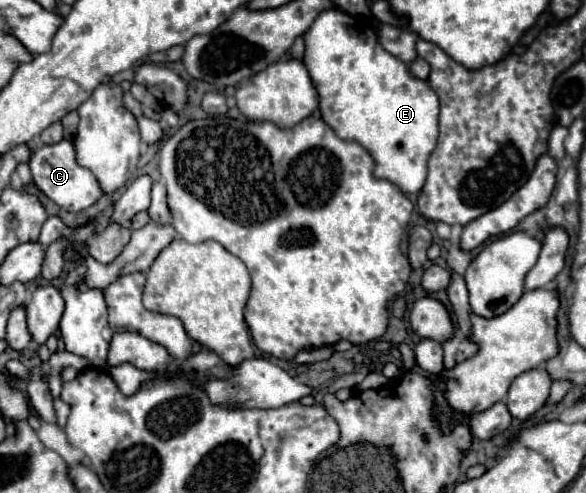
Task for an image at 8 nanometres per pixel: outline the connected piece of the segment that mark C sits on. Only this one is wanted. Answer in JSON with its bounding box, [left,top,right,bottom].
[28,139,102,213]

